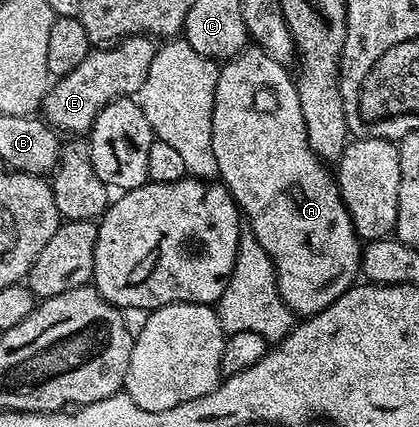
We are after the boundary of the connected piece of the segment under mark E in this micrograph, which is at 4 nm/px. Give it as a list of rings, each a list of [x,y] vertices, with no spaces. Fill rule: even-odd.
[[[147,35],[124,37],[110,47],[92,48],[79,66],[73,67],[69,75],[58,78],[48,88],[41,106],[46,123],[63,135],[90,134],[91,124],[110,101],[116,101],[118,97],[134,98],[141,91],[156,48],[156,42]]]

